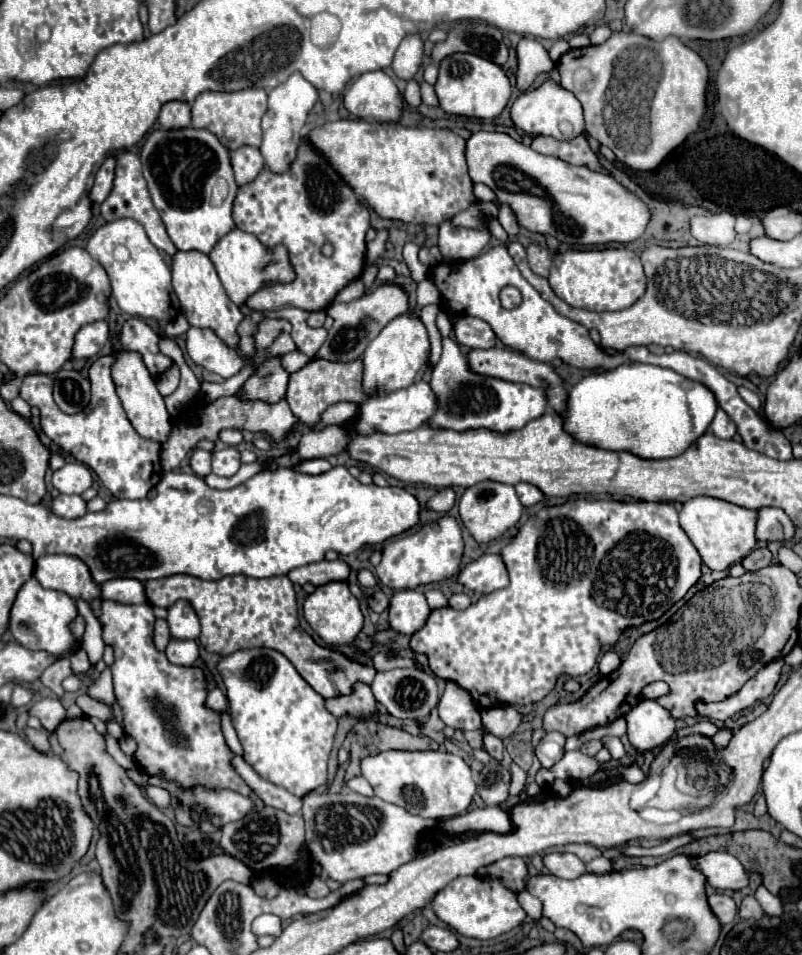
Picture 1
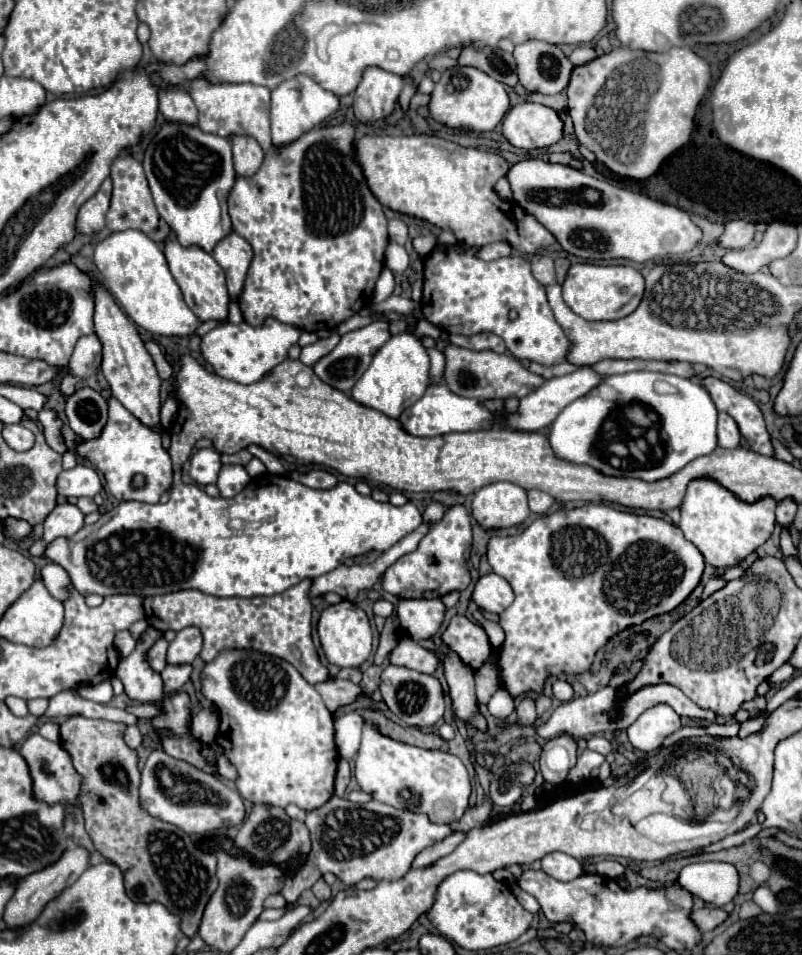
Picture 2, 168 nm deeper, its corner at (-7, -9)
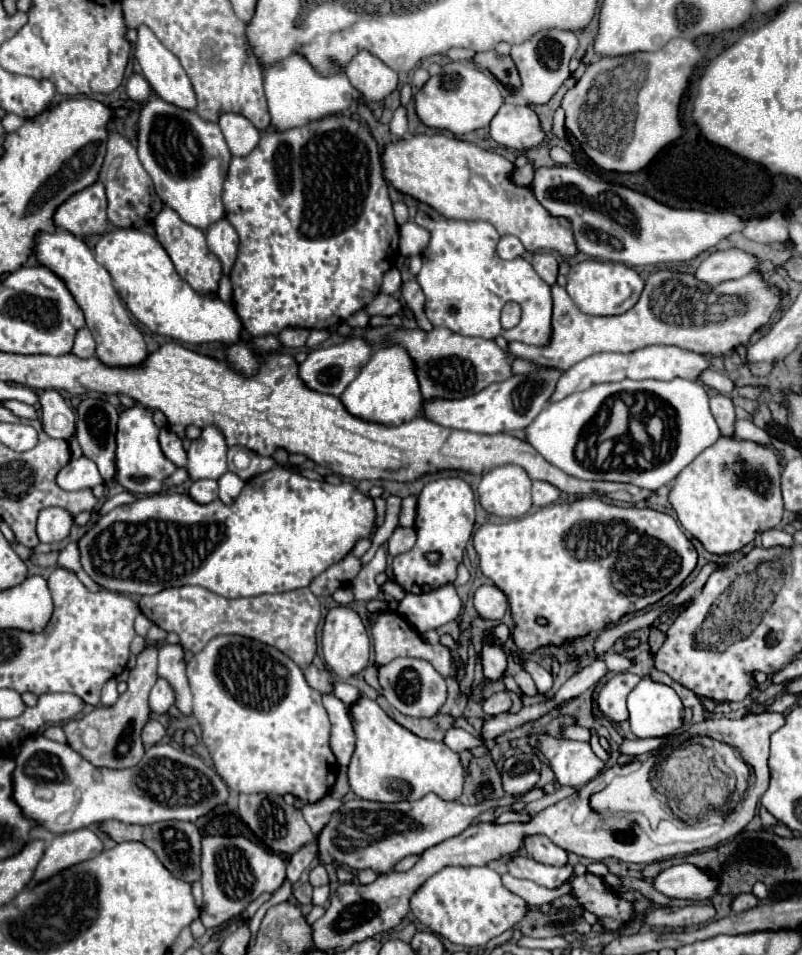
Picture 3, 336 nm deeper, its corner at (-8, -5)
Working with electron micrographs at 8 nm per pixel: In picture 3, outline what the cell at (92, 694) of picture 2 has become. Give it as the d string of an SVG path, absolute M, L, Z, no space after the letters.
M109 679L107 685L105 685L105 689L103 689L103 693L101 693L101 703L109 707L109 705L113 705L117 701L117 697L119 697L119 693L117 693L117 681Z

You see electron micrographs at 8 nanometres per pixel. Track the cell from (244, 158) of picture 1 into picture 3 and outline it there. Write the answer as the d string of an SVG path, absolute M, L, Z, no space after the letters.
M221 113L219 127L225 135L231 155L235 157L249 155L261 137L259 131L253 127L253 123L239 113Z

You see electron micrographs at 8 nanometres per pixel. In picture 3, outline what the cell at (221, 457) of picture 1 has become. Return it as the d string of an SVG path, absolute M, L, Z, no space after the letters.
M225 473L221 479L219 479L219 499L225 503L225 505L231 505L237 495L241 493L243 489L243 481L235 475L235 473Z

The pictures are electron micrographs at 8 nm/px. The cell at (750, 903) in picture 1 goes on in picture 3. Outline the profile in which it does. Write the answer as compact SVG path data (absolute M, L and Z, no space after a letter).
M739 893L739 895L731 901L731 909L733 909L735 913L741 913L741 911L745 911L745 909L755 907L757 903L759 903L759 899L757 899L753 893Z

